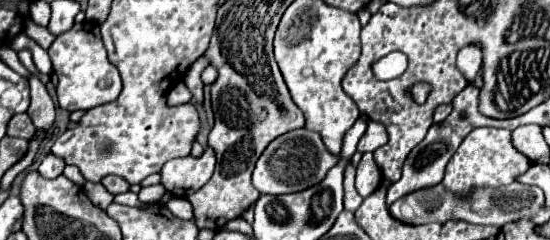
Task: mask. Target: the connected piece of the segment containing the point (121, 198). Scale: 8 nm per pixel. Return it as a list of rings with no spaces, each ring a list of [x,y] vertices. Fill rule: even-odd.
[[[133,192],[117,194],[117,196],[115,196],[115,202],[119,202],[119,204],[129,204],[129,206],[141,206],[141,208],[145,208],[145,206],[153,206],[153,204],[143,204],[143,202],[137,198],[137,194],[133,194]]]

